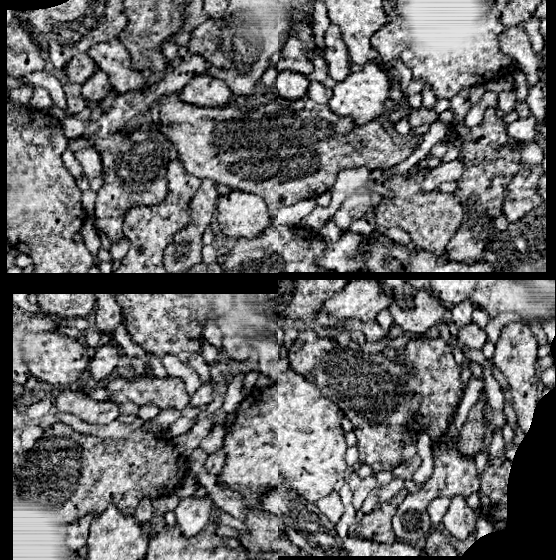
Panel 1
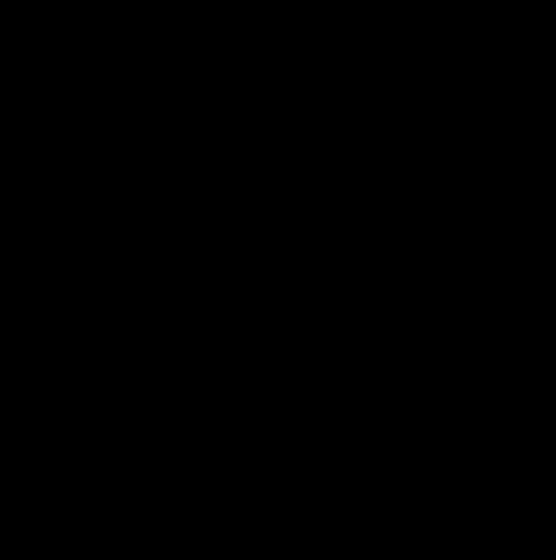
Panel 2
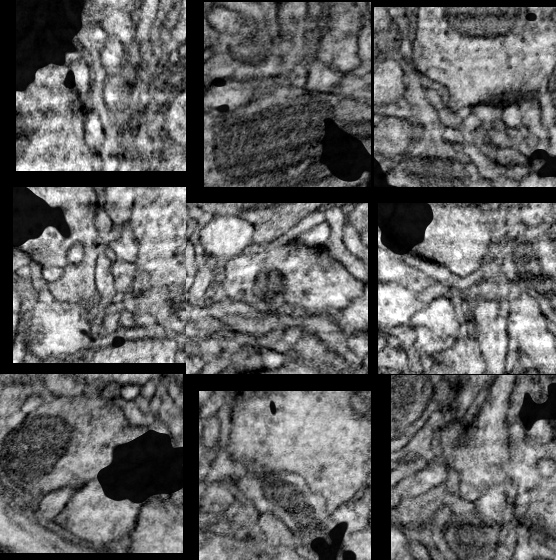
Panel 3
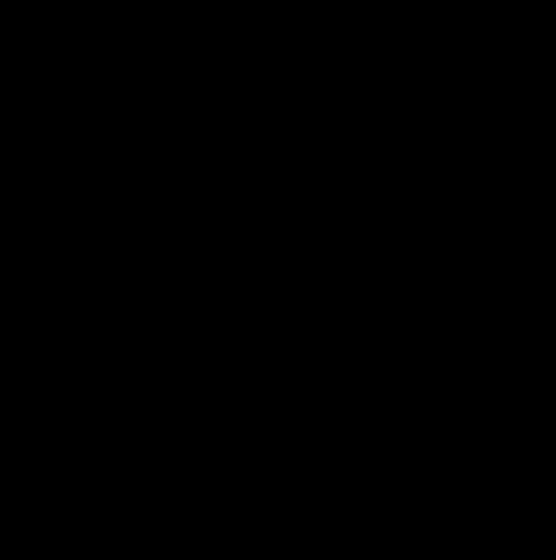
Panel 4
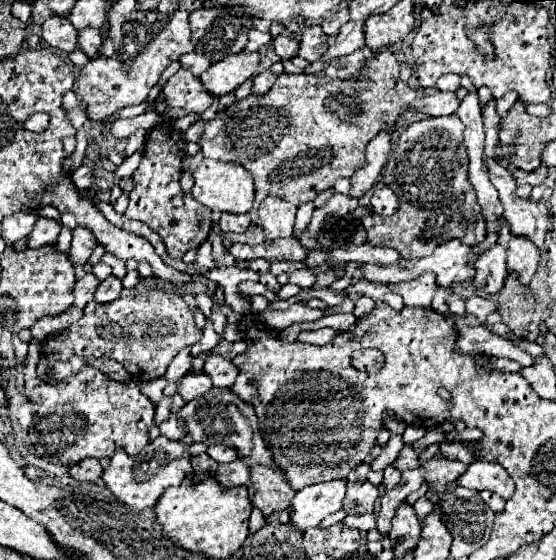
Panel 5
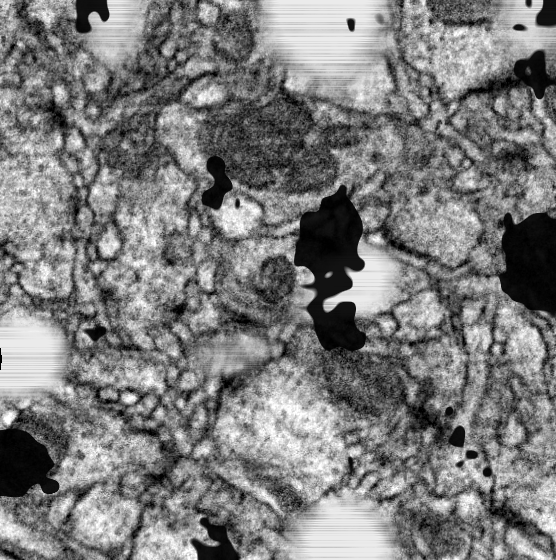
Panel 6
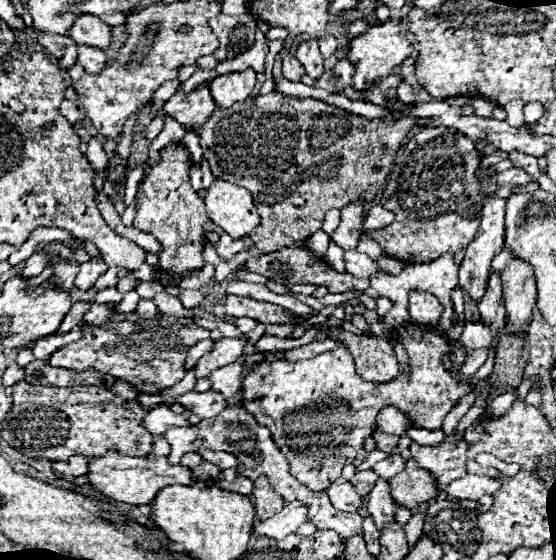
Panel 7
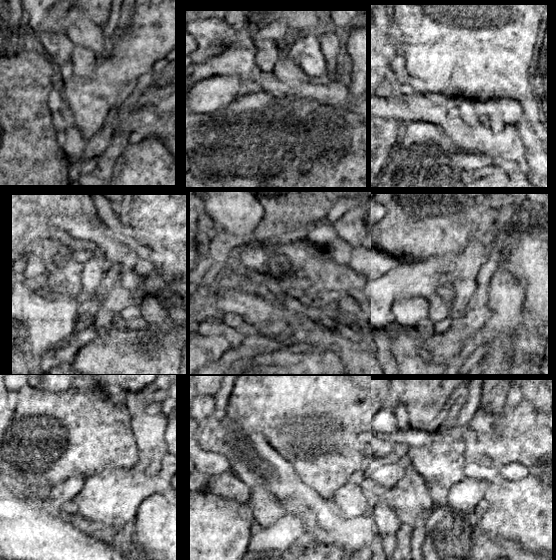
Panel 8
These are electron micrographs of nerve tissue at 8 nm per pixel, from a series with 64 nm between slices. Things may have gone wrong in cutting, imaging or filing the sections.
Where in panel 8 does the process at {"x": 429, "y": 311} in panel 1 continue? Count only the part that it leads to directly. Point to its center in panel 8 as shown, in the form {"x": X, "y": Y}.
{"x": 410, "y": 310}

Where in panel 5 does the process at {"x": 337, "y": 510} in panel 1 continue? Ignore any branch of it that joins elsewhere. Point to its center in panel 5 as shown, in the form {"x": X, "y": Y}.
{"x": 361, "y": 496}

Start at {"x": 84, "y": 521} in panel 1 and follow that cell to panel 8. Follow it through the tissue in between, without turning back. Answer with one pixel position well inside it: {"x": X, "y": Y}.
{"x": 64, "y": 491}

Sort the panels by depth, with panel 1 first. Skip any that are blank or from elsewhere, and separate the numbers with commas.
1, 6, 3, 8, 7, 5

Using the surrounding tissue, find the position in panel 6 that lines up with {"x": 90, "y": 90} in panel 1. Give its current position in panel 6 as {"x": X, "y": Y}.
{"x": 92, "y": 89}

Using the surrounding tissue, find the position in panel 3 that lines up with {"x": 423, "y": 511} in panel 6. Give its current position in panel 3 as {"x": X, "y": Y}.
{"x": 445, "y": 512}

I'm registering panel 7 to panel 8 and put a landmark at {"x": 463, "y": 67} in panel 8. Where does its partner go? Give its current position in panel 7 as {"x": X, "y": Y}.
{"x": 484, "y": 72}

